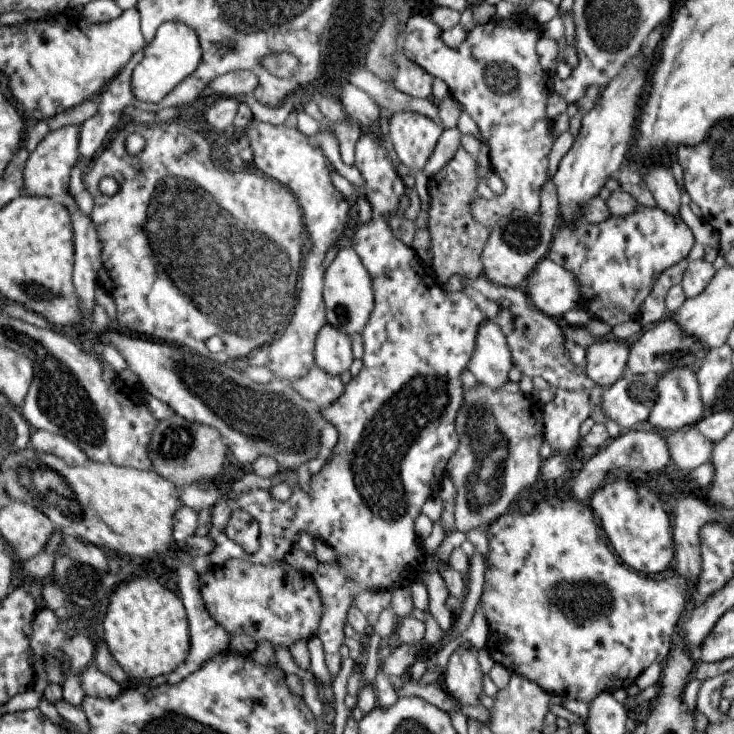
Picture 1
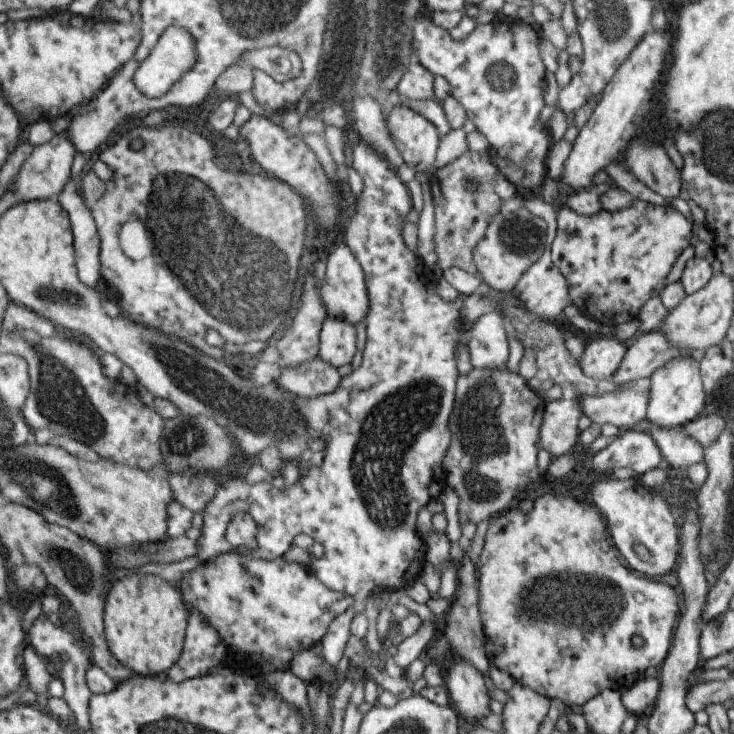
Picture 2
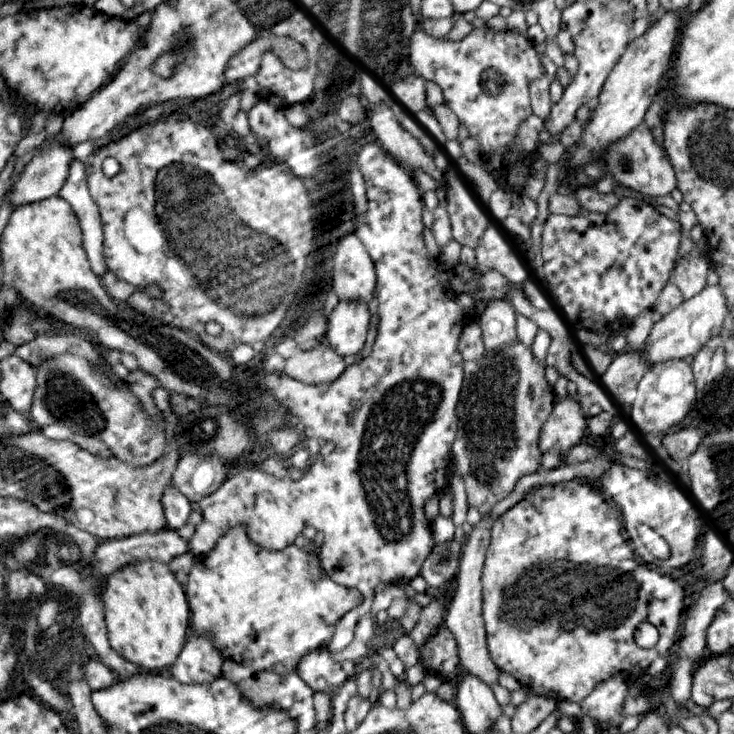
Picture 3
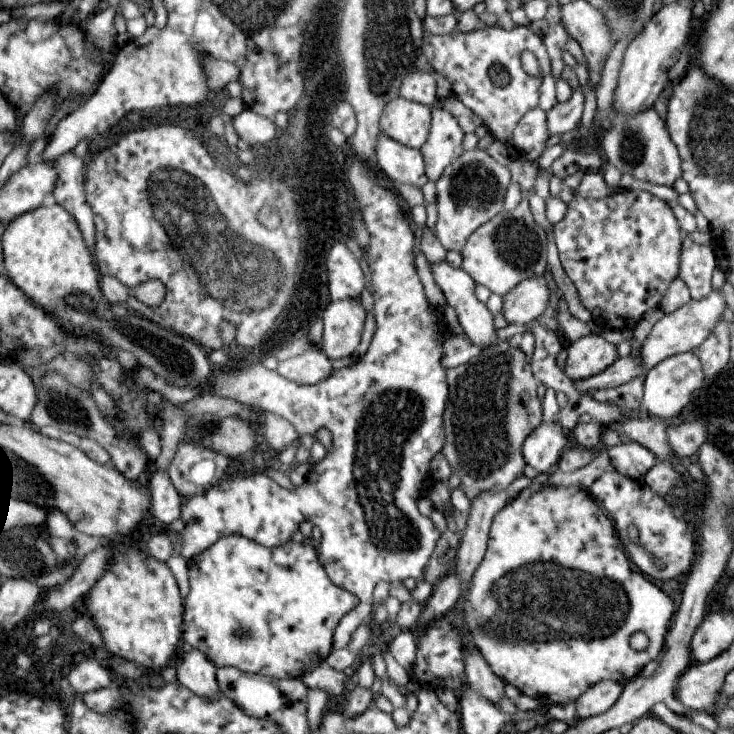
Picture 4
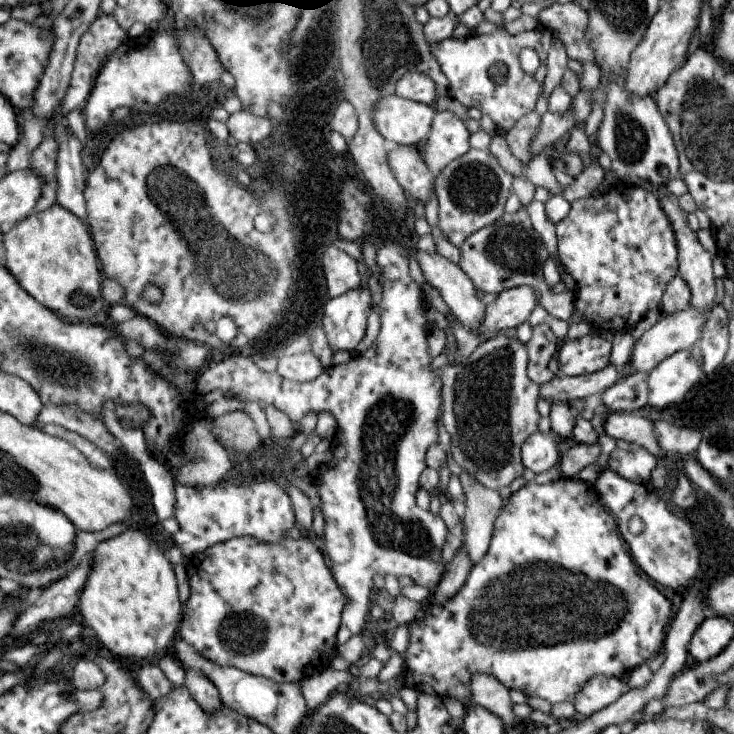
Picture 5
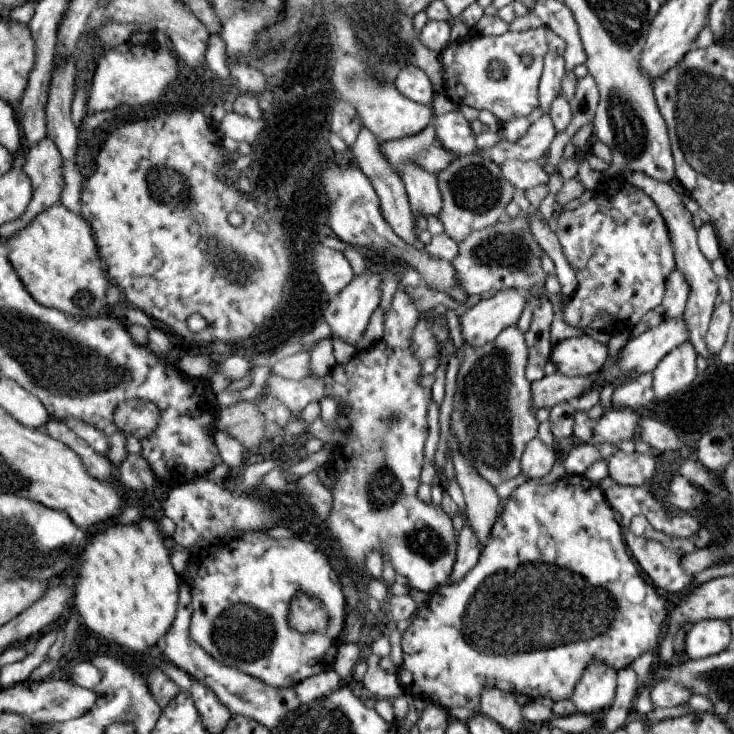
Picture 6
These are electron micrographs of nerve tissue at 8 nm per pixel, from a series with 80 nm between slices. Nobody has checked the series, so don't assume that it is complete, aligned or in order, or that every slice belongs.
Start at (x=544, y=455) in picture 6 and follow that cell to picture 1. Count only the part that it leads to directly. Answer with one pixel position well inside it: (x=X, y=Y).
(x=569, y=409)

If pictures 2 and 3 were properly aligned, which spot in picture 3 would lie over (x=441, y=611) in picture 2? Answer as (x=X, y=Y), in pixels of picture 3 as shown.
(x=444, y=608)

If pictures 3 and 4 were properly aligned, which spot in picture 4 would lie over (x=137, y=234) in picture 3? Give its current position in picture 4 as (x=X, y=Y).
(x=132, y=238)

